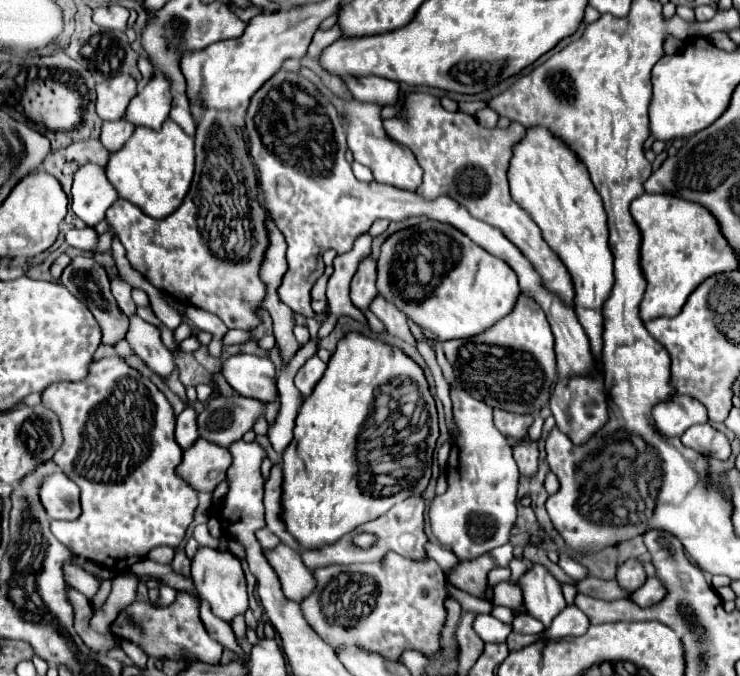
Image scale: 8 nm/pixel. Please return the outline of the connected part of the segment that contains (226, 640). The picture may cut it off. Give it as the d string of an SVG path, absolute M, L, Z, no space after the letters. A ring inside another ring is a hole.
M199 598L199 616L201 616L201 622L205 624L207 632L209 632L215 640L219 640L225 648L233 650L237 658L243 658L243 656L245 656L243 650L239 648L239 644L235 642L235 634L233 634L231 626L229 626L225 620L221 620L219 616L215 616L215 614L211 612L209 604L207 604L203 598Z

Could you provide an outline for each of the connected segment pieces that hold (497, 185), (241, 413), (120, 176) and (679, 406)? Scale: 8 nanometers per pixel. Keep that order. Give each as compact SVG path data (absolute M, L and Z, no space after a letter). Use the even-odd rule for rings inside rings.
M411 92L407 94L400 114L391 120L383 120L383 128L391 140L407 146L421 164L424 174L417 194L429 200L451 196L463 204L471 216L499 228L533 262L545 288L561 296L561 300L565 300L569 306L573 304L573 284L563 262L551 252L539 226L517 202L513 202L509 194L507 168L513 156L513 146L525 136L525 128L521 124L511 122L509 128L489 130L479 126L469 114L447 112L439 104L439 98L431 94Z
M245 396L211 398L197 418L199 434L215 444L229 446L247 434L263 414L263 402Z
M165 120L161 130L149 130L139 126L131 140L109 156L107 178L115 186L117 194L143 210L151 218L167 218L183 202L195 168L193 138L183 132L173 120Z
M675 396L665 404L653 408L657 430L665 436L681 436L687 428L707 422L707 408L689 396Z

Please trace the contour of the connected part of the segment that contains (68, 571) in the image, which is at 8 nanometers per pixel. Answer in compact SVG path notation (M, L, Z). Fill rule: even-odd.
M71 560L63 562L63 574L65 574L65 582L67 582L71 588L83 592L89 600L97 594L99 582L97 582L89 572L85 572L85 570L79 568L77 564L73 564Z

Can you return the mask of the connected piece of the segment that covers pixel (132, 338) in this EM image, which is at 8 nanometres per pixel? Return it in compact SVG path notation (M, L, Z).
M136 314L129 318L129 322L127 342L131 344L135 354L167 382L175 368L175 362L173 354L161 342L161 332L157 332L157 326L141 320Z

